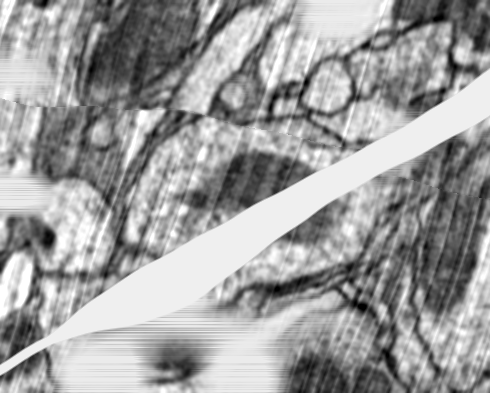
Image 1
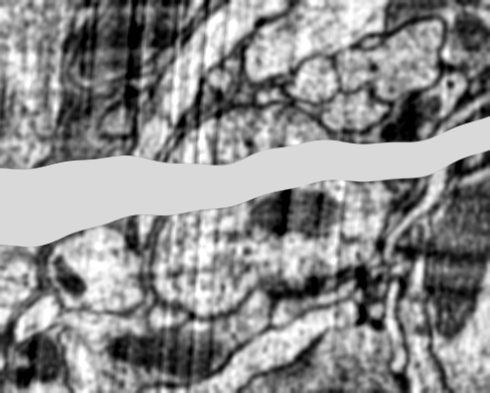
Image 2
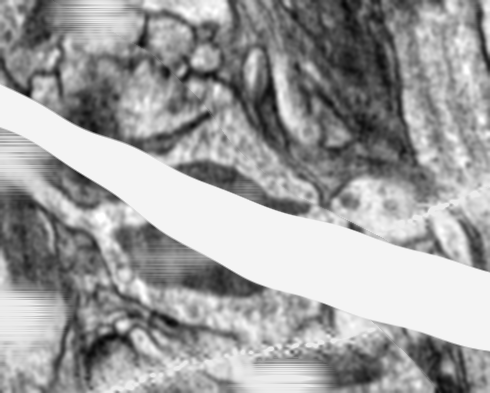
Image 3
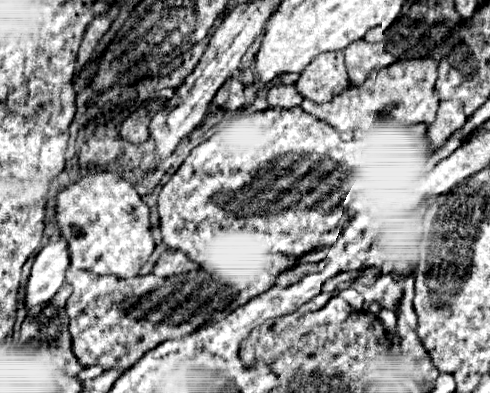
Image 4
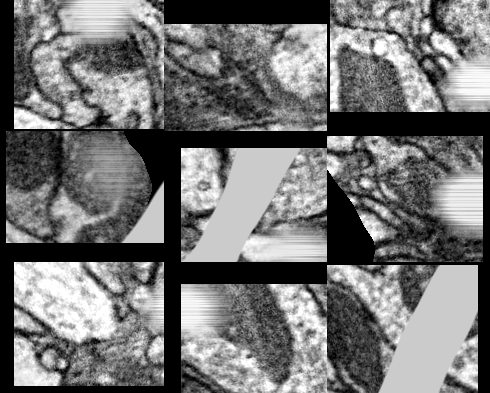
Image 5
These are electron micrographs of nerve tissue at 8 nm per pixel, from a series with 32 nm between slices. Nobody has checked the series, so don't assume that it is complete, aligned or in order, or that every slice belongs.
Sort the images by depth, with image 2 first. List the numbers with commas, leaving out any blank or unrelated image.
2, 1, 4, 3, 5

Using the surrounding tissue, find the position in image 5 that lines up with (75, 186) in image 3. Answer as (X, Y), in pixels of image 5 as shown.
(137, 37)

